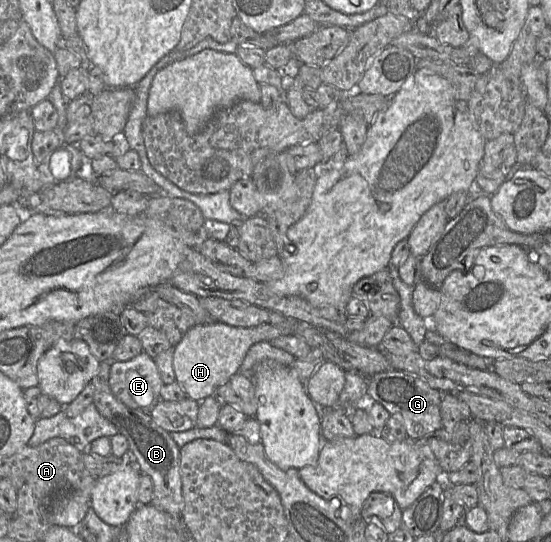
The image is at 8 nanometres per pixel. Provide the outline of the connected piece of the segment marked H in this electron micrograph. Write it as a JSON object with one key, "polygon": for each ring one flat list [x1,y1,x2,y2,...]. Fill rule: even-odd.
{"polygon":[[224,323,199,324,187,331,173,347,173,369,176,380,187,398,201,402,216,395,217,389,240,371,249,348,260,341,270,341,279,336,291,335,290,331,266,323,257,327,240,328]]}

